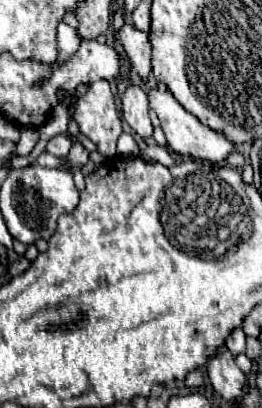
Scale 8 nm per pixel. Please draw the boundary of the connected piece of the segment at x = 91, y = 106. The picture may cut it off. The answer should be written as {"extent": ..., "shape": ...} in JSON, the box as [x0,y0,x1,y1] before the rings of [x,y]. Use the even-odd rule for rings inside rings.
{"extent":[75,81,123,157],"shape":[[[107,81],[91,83],[87,95],[81,95],[75,121],[81,135],[91,139],[101,155],[115,157],[115,145],[123,129],[115,109],[111,85]]]}

